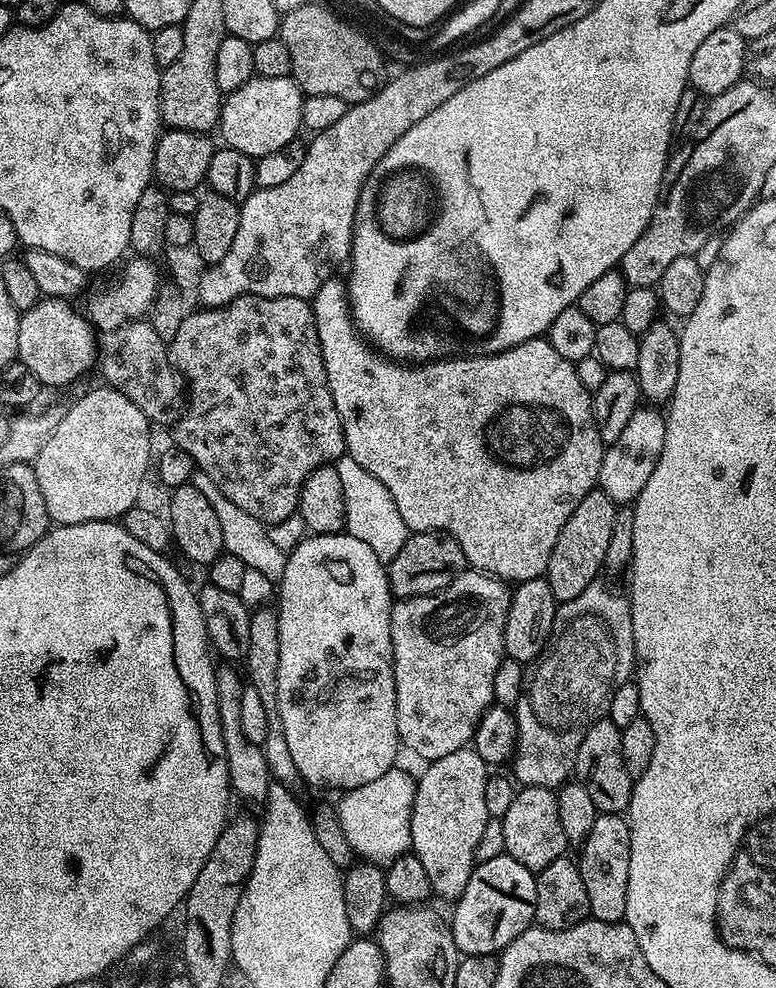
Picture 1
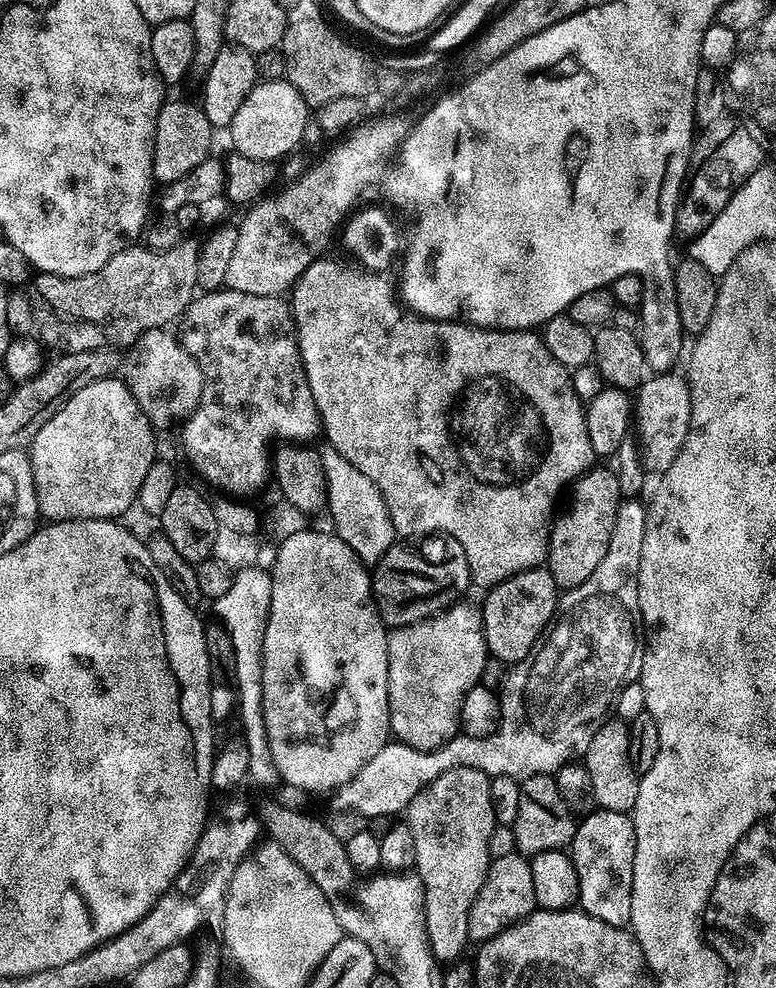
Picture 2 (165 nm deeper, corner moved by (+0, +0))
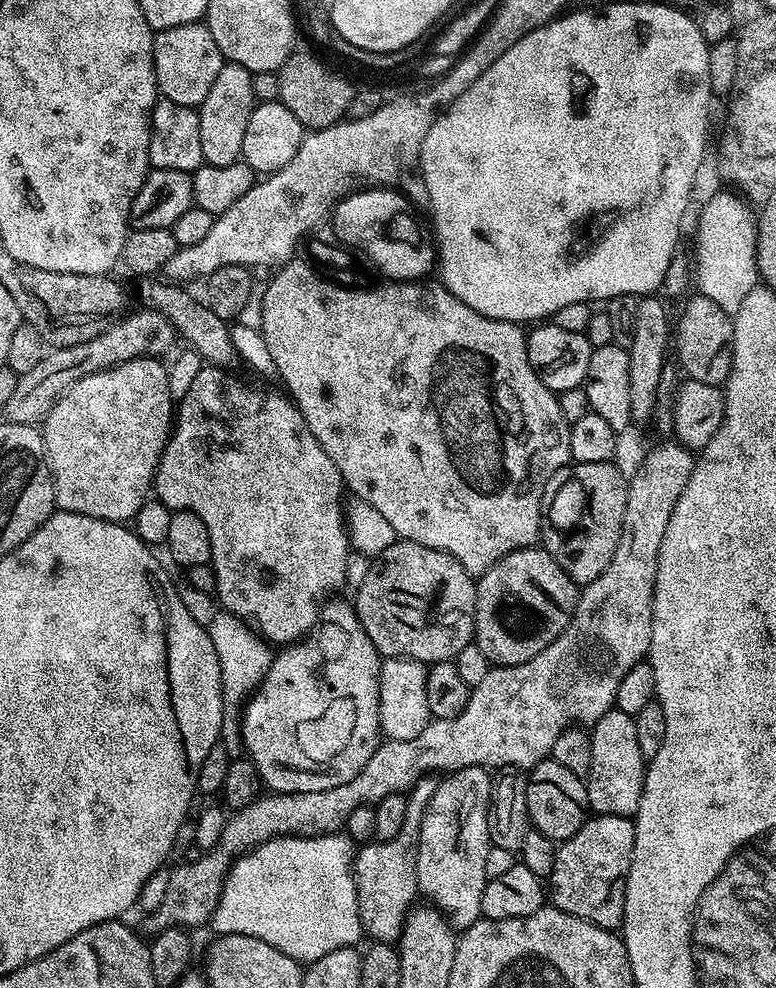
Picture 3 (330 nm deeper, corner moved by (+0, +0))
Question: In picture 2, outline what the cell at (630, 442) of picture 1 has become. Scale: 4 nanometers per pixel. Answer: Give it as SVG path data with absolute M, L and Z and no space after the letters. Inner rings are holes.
M669 370L649 375L638 389L640 398L634 402L634 416L638 428L640 424L644 442L642 463L649 473L662 474L674 466L674 458L678 458L690 430L692 391L688 388L687 379L683 375L675 376L674 373Z

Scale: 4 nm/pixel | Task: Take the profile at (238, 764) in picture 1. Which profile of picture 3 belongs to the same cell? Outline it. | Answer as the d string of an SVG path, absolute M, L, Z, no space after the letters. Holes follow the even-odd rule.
M435 775L424 777L407 793L406 822L402 822L402 830L389 840L376 840L363 845L364 848L355 853L351 861L351 875L355 884L357 914L360 927L368 932L376 942L396 942L404 935L405 924L418 900L416 887L416 859L420 845L420 823L424 810L438 780Z

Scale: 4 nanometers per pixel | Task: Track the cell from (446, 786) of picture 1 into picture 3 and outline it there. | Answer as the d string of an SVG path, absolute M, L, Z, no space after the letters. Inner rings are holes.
M463 768L447 773L437 783L434 794L424 810L420 823L420 845L416 859L416 887L433 909L442 913L443 919L453 929L463 930L481 919L482 890L490 877L486 874L486 858L490 847L488 838L488 804L492 800L493 777L486 768Z

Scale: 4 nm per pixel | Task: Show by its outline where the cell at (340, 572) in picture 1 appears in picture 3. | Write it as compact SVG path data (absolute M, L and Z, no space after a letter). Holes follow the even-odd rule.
M336 600L333 604L328 604L319 609L318 619L306 632L303 638L297 639L295 642L289 643L287 646L281 647L279 651L273 655L270 670L266 670L264 680L260 683L260 687L252 693L245 709L244 723L242 731L245 736L245 747L247 755L256 765L260 773L260 779L265 785L268 784L273 793L282 792L313 792L314 790L330 790L334 786L342 786L342 782L350 782L350 778L354 778L354 774L358 774L358 770L362 770L362 766L366 766L366 762L370 762L370 758L374 754L374 750L382 742L382 733L380 731L380 711L378 710L378 702L380 701L380 666L382 657L376 651L374 642L370 642L370 638L366 634L366 630L362 626L362 622L356 616L355 607L351 603L343 604L342 601Z

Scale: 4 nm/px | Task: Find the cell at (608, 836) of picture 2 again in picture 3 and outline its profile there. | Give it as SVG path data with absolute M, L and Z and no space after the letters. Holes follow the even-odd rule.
M593 815L569 840L557 847L554 870L550 877L551 907L566 914L574 914L586 922L594 922L603 928L619 929L624 923L624 891L628 881L630 862L634 854L636 825L627 816Z

